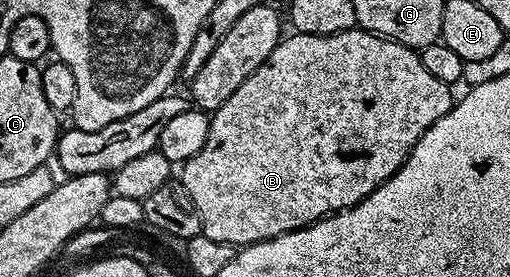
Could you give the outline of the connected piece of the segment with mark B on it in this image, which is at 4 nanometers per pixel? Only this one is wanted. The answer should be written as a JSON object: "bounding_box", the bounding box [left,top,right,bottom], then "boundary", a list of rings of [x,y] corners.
{"bounding_box":[181,29,453,245],"boundary":[[[352,29],[342,31],[336,35],[301,35],[291,33],[291,36],[280,38],[279,44],[265,57],[265,61],[248,77],[211,115],[209,137],[205,137],[205,145],[201,145],[201,153],[197,153],[188,163],[182,164],[181,182],[185,189],[189,189],[189,197],[193,197],[193,205],[203,222],[202,235],[213,241],[225,241],[236,245],[260,243],[266,239],[277,237],[281,233],[296,231],[316,223],[326,215],[333,215],[336,211],[343,211],[346,207],[357,205],[367,199],[373,189],[377,189],[407,160],[407,155],[417,145],[417,141],[433,124],[441,121],[445,113],[449,113],[453,106],[451,99],[452,88],[448,84],[437,81],[433,73],[425,70],[421,65],[418,54],[412,48],[394,43],[392,39],[385,39],[382,35],[373,35],[370,31]]]}

